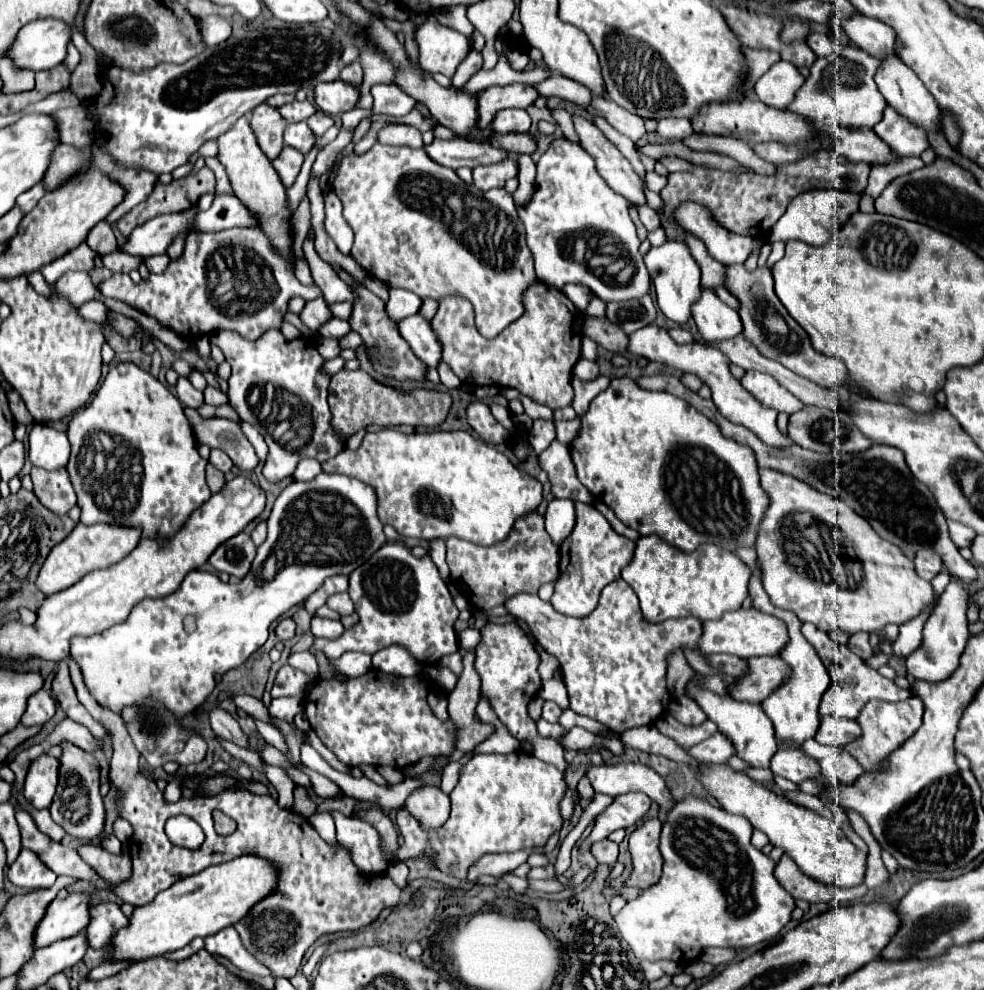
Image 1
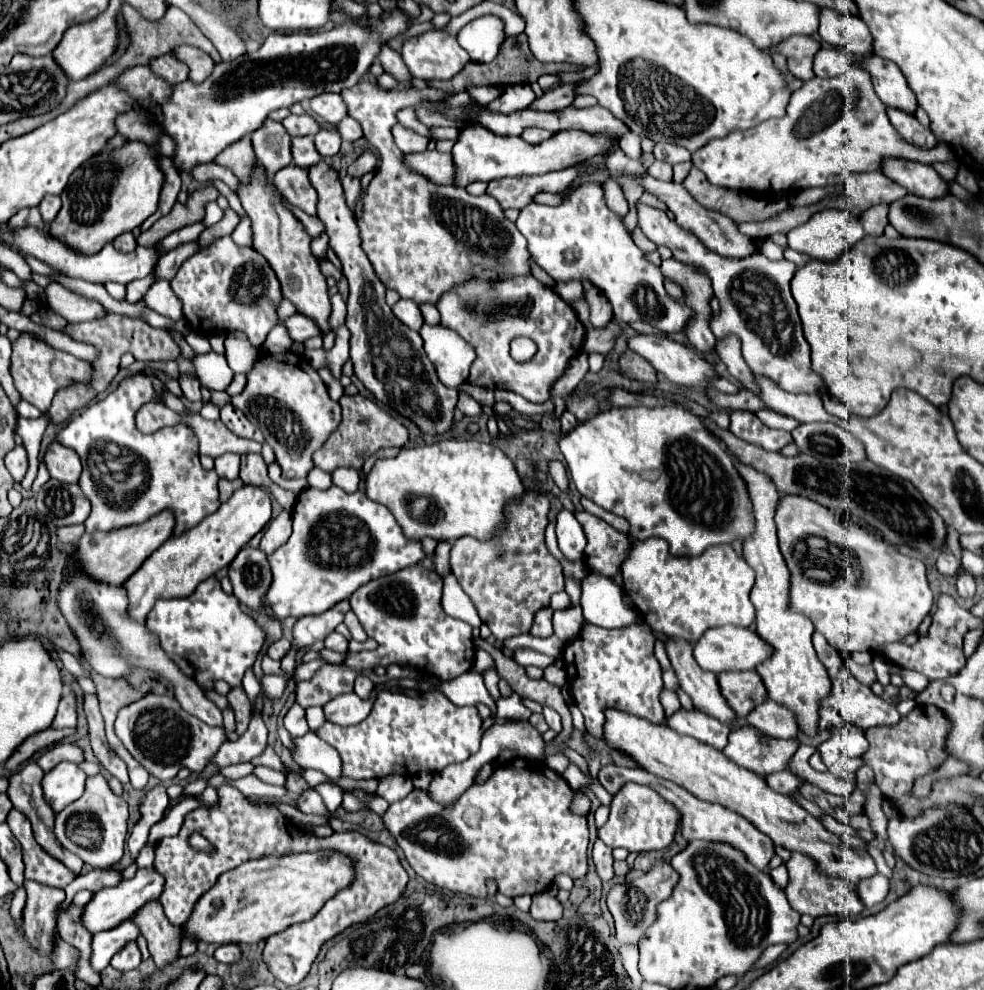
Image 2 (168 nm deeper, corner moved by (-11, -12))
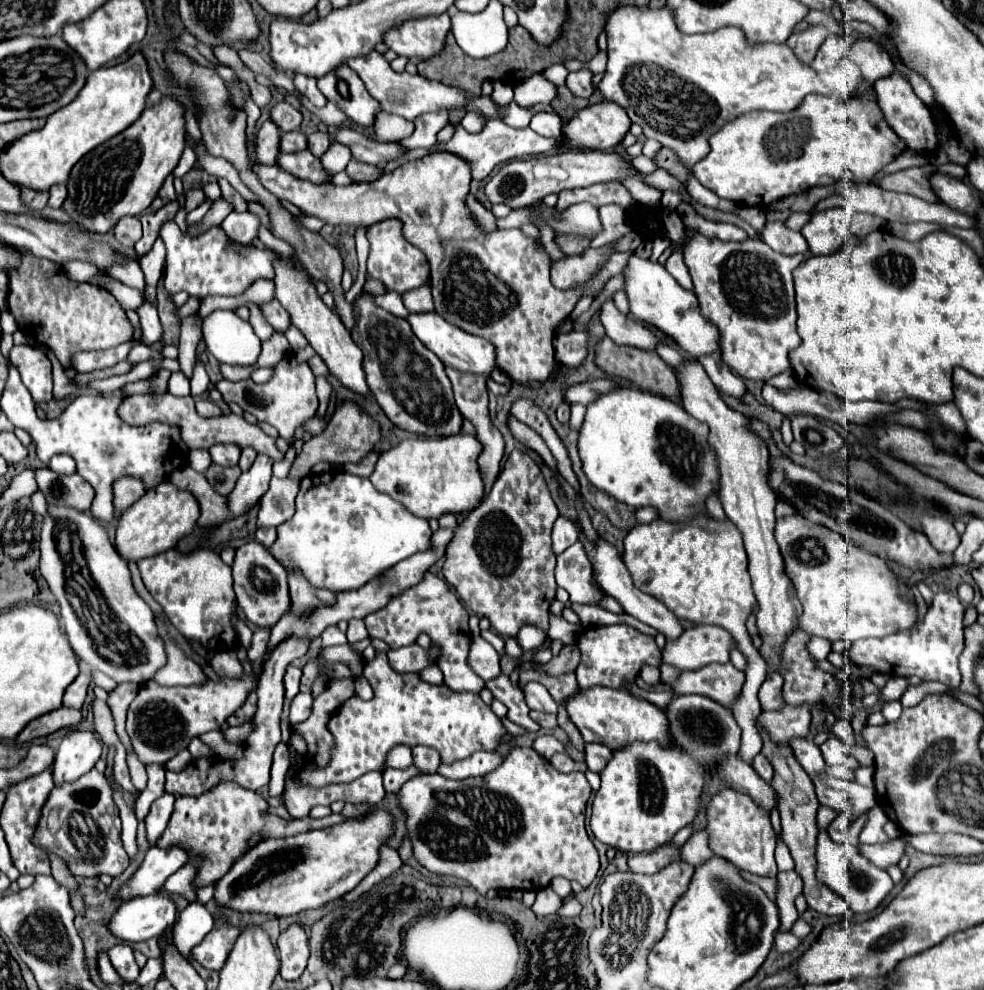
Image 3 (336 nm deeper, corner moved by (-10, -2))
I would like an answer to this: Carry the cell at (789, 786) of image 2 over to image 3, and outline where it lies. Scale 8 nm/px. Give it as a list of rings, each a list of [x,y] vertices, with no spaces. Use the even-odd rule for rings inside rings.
[[[757,755],[753,761],[751,761],[751,767],[755,769],[755,773],[761,777],[761,779],[765,779],[767,783],[771,781],[771,777],[773,777],[773,767],[771,767],[771,763],[765,759],[765,755]]]

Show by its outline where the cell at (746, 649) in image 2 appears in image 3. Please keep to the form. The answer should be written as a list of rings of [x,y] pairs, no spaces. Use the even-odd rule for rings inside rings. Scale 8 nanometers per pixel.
[[[697,625],[683,631],[661,649],[661,663],[679,671],[695,671],[709,663],[727,663],[733,637],[717,625]]]

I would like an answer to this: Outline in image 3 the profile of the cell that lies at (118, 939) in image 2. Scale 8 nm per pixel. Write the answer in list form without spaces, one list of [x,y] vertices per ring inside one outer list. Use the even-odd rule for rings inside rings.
[[[159,893],[137,897],[119,907],[113,915],[109,929],[123,941],[147,941],[163,935],[177,919],[177,907],[169,897]]]

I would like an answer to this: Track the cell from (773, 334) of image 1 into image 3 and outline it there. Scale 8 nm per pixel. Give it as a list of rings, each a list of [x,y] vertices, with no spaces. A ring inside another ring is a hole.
[[[695,235],[683,249],[685,263],[693,277],[693,293],[699,299],[701,313],[717,325],[721,333],[721,347],[725,363],[745,379],[761,379],[791,369],[789,349],[795,349],[801,339],[795,329],[795,289],[793,289],[793,271],[805,259],[805,255],[781,255],[773,251],[767,243],[745,239],[741,243],[725,243],[719,239],[709,239],[705,235]]]

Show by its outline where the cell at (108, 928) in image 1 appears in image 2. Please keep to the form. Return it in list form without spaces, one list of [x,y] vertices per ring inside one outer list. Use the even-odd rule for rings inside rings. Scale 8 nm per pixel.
[[[130,941],[130,945],[126,945],[126,949],[120,949],[120,951],[112,957],[110,965],[112,965],[114,969],[118,969],[118,971],[128,971],[128,969],[138,967],[140,961],[142,961],[140,949],[138,949],[136,941]]]

